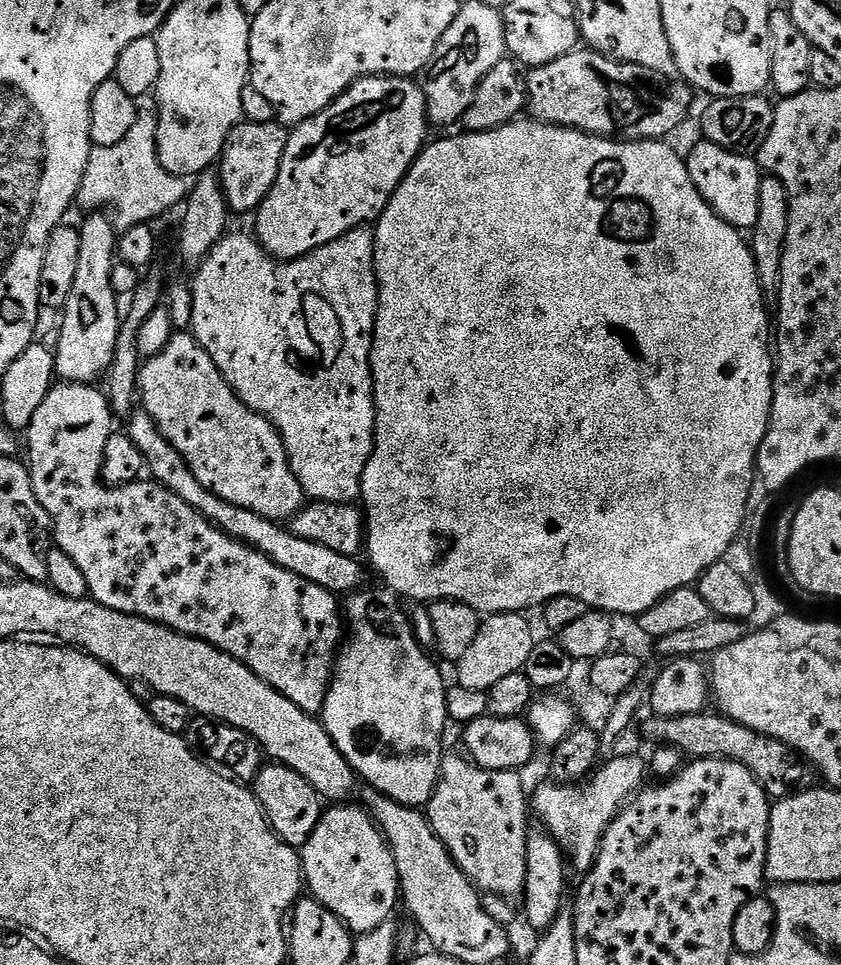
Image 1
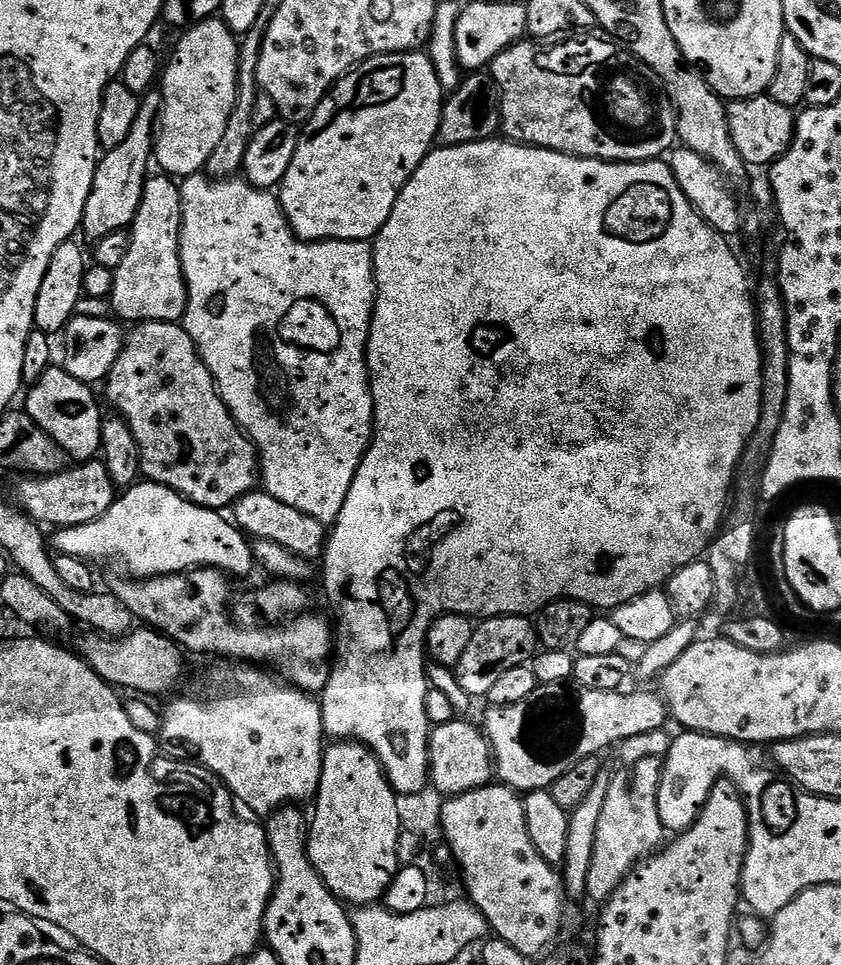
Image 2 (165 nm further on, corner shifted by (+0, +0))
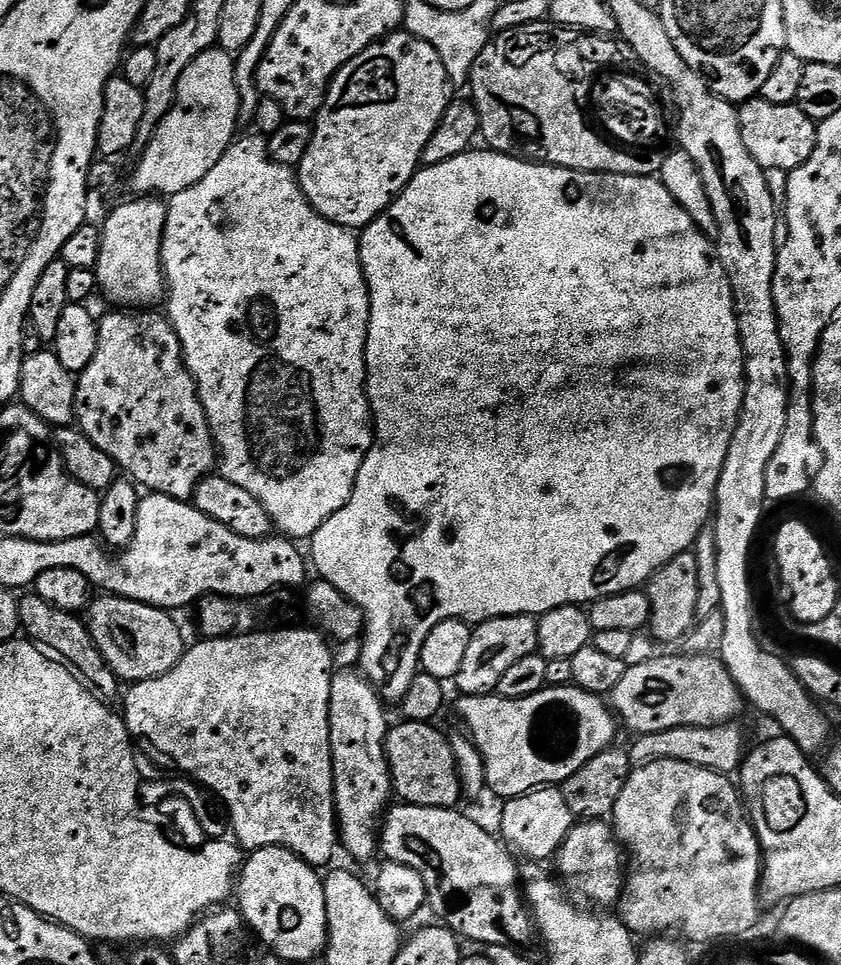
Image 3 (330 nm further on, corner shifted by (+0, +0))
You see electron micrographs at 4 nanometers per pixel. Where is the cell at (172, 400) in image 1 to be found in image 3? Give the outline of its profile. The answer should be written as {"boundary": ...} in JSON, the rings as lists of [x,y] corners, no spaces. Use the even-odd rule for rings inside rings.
{"boundary":[[[112,310],[112,313],[104,321],[102,319],[99,321],[97,352],[91,358],[89,365],[86,366],[83,372],[79,373],[76,380],[76,415],[74,420],[80,431],[86,434],[86,438],[90,442],[94,442],[94,446],[98,446],[98,450],[110,454],[113,462],[123,469],[123,471],[125,468],[129,472],[125,473],[141,489],[158,496],[169,496],[175,500],[188,502],[195,497],[196,488],[199,484],[207,476],[213,475],[214,469],[218,464],[218,449],[216,441],[212,439],[212,428],[208,424],[206,410],[200,401],[200,392],[196,389],[196,379],[192,377],[187,364],[184,362],[184,351],[180,345],[178,334],[167,315],[160,313],[159,316],[158,313],[159,311],[156,310]]]}

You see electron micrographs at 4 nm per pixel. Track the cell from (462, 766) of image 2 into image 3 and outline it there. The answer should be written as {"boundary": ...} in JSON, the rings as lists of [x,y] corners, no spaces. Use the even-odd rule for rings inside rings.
{"boundary":[[[404,720],[393,723],[388,729],[386,747],[388,769],[392,771],[392,787],[403,803],[418,807],[440,807],[455,809],[462,800],[460,775],[447,735],[439,732],[435,723]]]}

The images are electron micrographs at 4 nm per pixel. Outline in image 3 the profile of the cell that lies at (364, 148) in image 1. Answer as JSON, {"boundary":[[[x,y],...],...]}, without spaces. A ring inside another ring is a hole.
{"boundary":[[[397,30],[362,50],[362,54],[337,70],[328,85],[324,104],[314,117],[312,141],[298,165],[300,189],[310,206],[322,218],[343,228],[367,228],[420,171],[426,142],[434,138],[434,130],[438,130],[438,122],[442,122],[442,114],[446,114],[453,99],[454,89],[448,82],[442,59],[429,42],[408,31]]]}

